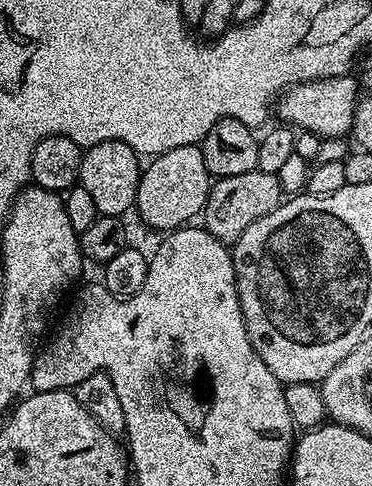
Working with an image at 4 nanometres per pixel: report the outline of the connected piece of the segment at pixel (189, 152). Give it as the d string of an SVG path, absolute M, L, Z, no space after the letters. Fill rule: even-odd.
M187 145L186 147L174 147L165 153L157 153L152 161L143 166L140 182L138 183L138 195L134 206L135 212L140 212L140 217L152 229L164 229L171 231L187 226L201 216L208 202L209 193L214 184L214 178L206 167L206 159L202 159L202 151L199 145Z

